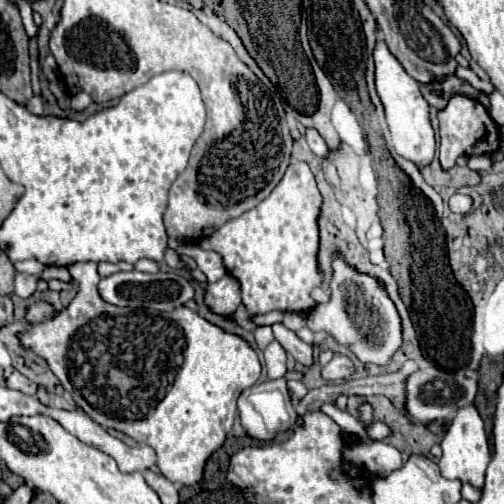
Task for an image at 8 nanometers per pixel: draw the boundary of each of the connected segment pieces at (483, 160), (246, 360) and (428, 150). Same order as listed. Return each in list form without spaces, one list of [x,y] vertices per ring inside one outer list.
[[[470,157],[470,161],[468,161],[468,167],[470,169],[474,169],[474,171],[490,171],[492,169],[492,159],[488,159],[488,157]]]
[[[77,262],[68,270],[80,287],[74,301],[50,321],[30,325],[28,331],[20,335],[22,345],[34,349],[48,361],[62,387],[72,393],[72,399],[96,423],[122,431],[136,443],[152,447],[158,455],[158,467],[168,481],[182,485],[200,483],[208,457],[226,441],[226,433],[234,425],[238,395],[260,377],[262,367],[256,351],[238,335],[222,331],[188,307],[176,307],[174,319],[142,311],[140,321],[138,309],[114,307],[100,297],[96,263]]]
[[[384,41],[376,43],[374,61],[376,61],[376,91],[386,109],[386,121],[392,133],[394,149],[400,157],[412,161],[416,167],[422,169],[432,163],[434,153],[436,153],[436,139],[434,139],[434,131],[432,131],[430,115],[428,115],[430,107],[426,99],[422,97],[420,85],[404,71],[398,59],[388,51]]]

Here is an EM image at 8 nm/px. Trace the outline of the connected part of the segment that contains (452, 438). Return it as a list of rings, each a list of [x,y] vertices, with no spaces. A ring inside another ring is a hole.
[[[466,405],[456,411],[456,417],[452,419],[448,433],[442,439],[442,459],[440,459],[440,471],[446,479],[460,479],[462,483],[470,483],[474,487],[482,487],[482,479],[486,473],[486,467],[490,463],[490,443],[484,429],[484,421],[476,409],[476,405]]]

